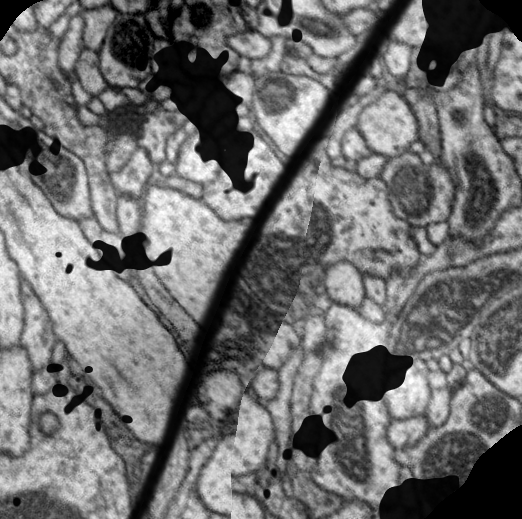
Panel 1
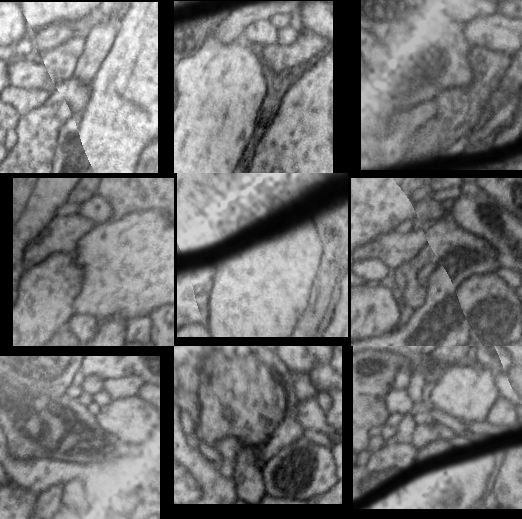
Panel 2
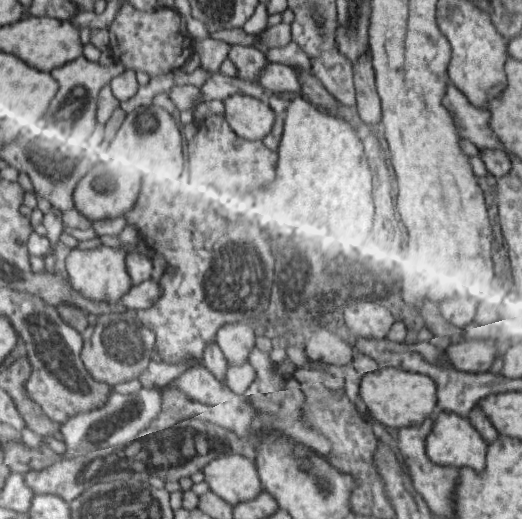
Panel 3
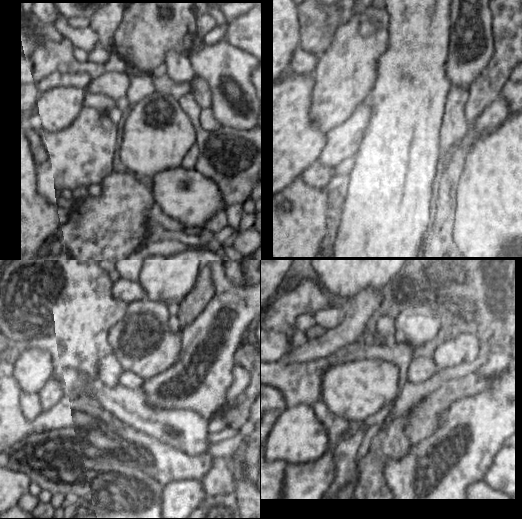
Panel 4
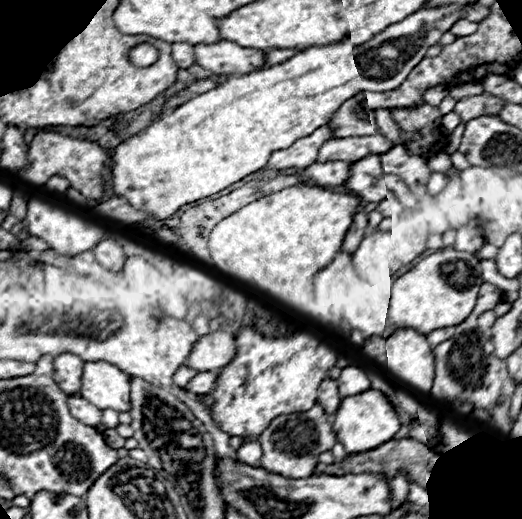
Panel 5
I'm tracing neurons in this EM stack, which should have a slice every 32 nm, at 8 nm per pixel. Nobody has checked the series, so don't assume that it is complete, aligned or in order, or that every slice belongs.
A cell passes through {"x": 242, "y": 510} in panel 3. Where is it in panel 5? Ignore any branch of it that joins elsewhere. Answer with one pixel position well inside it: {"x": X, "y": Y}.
{"x": 67, "y": 371}

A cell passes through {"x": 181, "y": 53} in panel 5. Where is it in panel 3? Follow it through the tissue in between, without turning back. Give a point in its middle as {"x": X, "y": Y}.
{"x": 496, "y": 161}

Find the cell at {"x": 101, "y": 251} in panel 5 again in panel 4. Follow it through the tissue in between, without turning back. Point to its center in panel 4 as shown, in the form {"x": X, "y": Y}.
{"x": 421, "y": 370}

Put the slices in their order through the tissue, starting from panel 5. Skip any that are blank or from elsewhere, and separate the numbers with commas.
5, 1, 4, 2, 3

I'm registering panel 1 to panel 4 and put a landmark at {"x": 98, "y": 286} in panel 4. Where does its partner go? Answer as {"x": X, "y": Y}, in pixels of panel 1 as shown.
{"x": 346, "y": 185}

